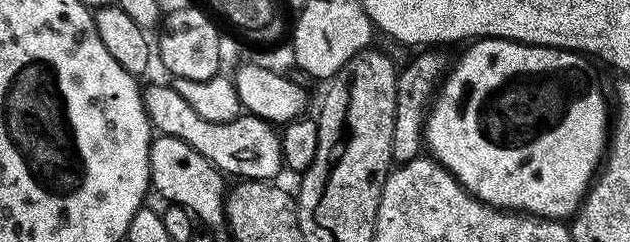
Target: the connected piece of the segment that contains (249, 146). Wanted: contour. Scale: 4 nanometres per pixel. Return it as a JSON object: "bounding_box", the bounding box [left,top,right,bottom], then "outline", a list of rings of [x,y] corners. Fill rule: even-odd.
{"bounding_box":[143,85,285,181],"outline":[[[171,85],[165,87],[145,87],[143,91],[145,112],[149,121],[162,135],[170,135],[195,149],[211,165],[226,177],[240,177],[242,180],[260,179],[273,181],[285,167],[285,158],[281,148],[281,137],[278,128],[257,115],[241,113],[235,119],[216,123],[201,117],[180,96]]]}

